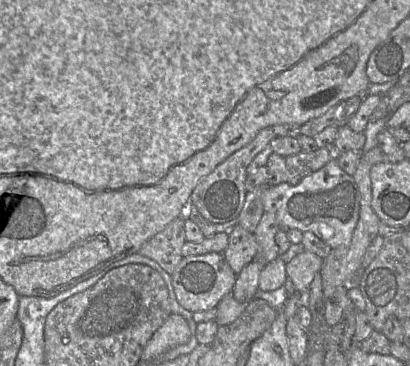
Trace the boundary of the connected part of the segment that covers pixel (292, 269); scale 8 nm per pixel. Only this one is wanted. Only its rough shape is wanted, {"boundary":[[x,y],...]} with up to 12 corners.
{"boundary":[[305,250],[286,263],[297,292],[307,291],[323,259]]}

